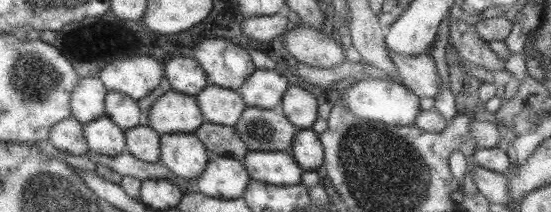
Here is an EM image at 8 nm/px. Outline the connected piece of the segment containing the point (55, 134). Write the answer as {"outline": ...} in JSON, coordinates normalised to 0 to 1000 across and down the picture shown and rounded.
{"outline":[[[131,547],[103,575],[89,623],[93,684],[122,726],[152,731],[162,698],[151,637],[151,590]]]}

